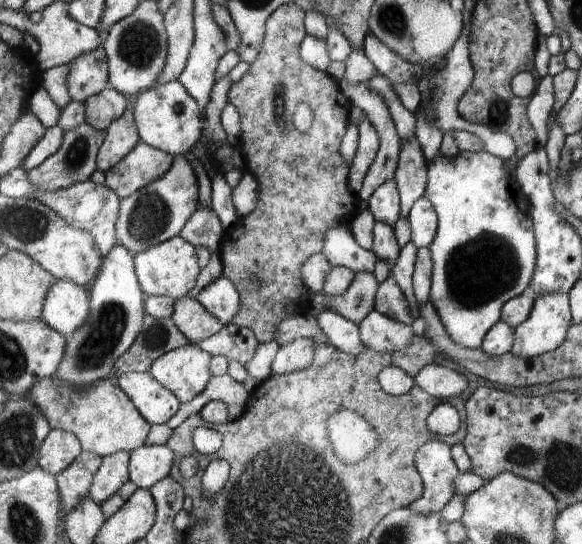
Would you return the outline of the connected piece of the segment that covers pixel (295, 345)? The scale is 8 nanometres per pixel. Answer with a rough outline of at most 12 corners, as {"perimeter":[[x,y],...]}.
{"perimeter":[[315,340],[279,347],[271,373],[305,371],[315,361]]}

